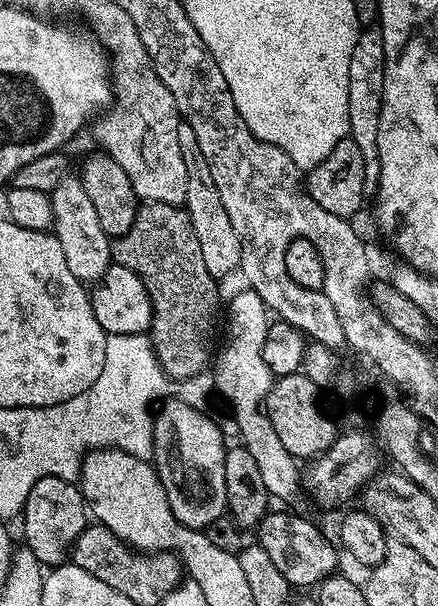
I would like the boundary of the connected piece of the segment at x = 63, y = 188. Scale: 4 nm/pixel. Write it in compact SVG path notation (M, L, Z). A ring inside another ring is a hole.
M68 177L48 194L54 218L52 234L60 241L60 249L64 249L64 258L68 261L68 269L72 269L72 277L76 277L84 285L97 283L106 276L106 270L110 268L112 239L104 233L100 217L96 217L96 208L92 206L88 193L84 193L81 178Z

